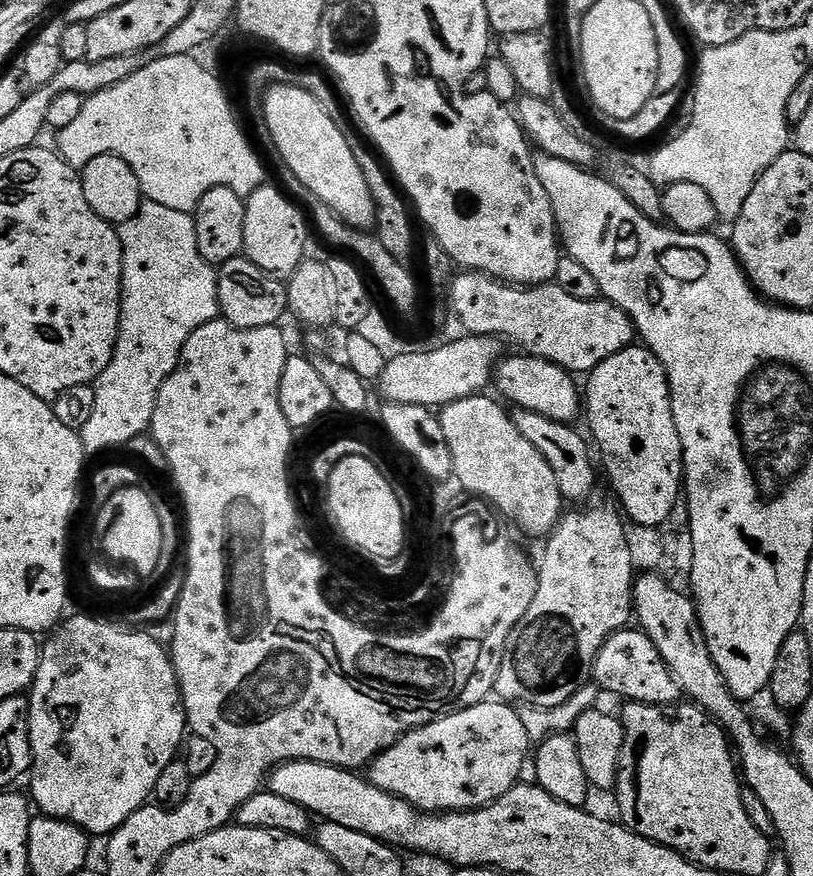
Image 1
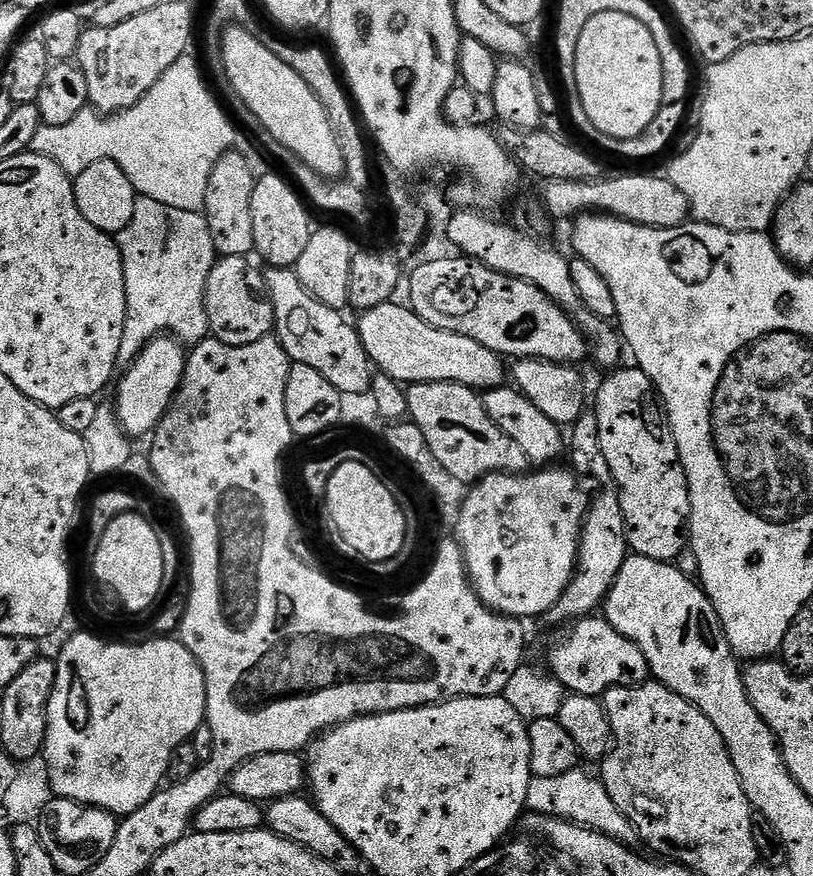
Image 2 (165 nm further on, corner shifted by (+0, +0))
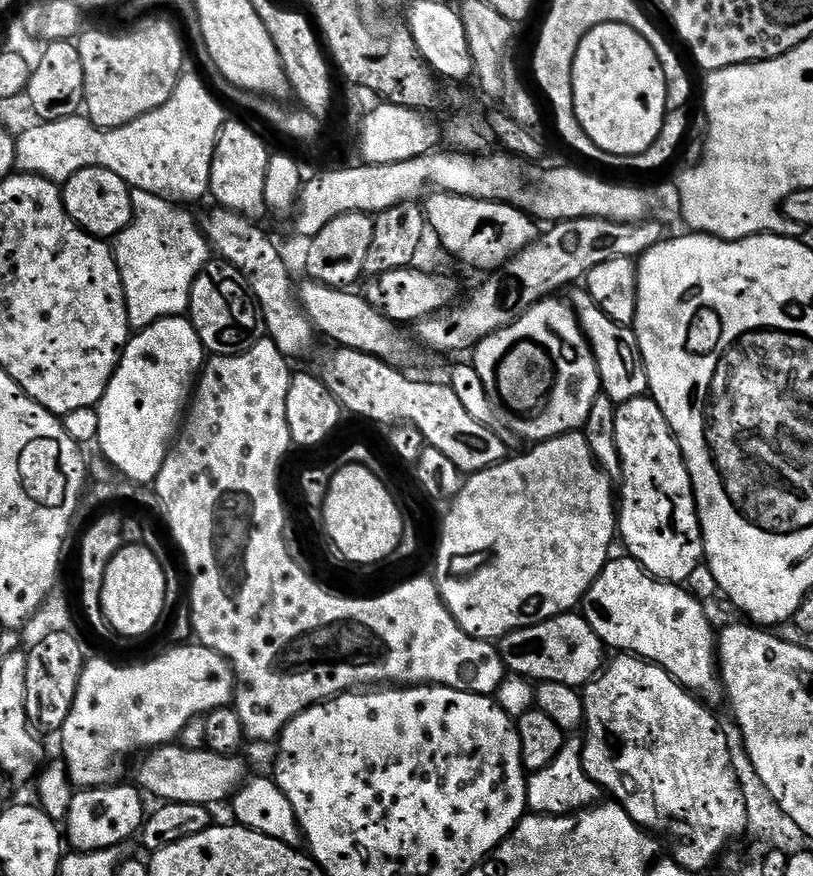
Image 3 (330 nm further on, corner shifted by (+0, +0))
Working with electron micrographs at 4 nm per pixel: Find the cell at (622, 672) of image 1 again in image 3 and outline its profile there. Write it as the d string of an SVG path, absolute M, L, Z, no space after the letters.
M575 611L543 620L529 628L514 630L499 640L498 647L504 667L511 675L523 676L529 682L558 682L562 686L570 686L577 690L583 689L585 684L591 684L606 664L606 645L598 638L598 634L594 634L594 630L590 630L583 615Z

